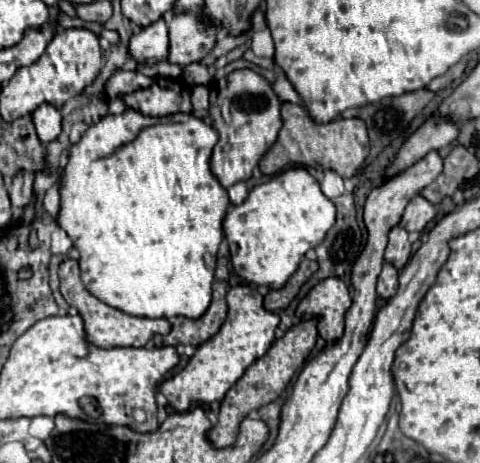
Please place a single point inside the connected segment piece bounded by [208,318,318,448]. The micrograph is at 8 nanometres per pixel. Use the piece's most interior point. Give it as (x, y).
(265, 379)

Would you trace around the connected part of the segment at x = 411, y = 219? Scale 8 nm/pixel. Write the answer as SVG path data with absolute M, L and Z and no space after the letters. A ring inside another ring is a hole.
M414 196L400 220L400 226L404 226L408 232L422 232L424 226L436 216L436 208L422 196Z

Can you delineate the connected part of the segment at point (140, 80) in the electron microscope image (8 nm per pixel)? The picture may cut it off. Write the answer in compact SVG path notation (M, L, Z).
M118 70L112 74L112 78L106 84L106 96L118 98L118 96L124 96L128 92L148 88L148 86L152 86L152 82L154 82L152 78L144 76L138 70Z

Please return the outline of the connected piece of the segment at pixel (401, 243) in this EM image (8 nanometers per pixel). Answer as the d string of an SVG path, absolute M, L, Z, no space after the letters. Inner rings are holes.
M394 226L388 234L388 246L384 252L384 260L392 266L396 266L398 270L404 268L404 264L408 262L412 254L412 244L408 240L408 232L400 226Z

